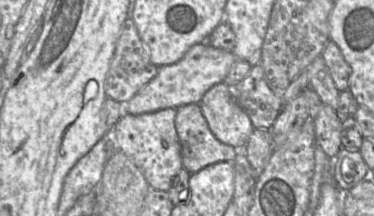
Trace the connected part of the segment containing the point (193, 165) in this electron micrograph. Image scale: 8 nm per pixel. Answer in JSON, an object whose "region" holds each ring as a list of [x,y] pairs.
{"region":[[[198,104],[176,109],[175,129],[182,166],[190,174],[218,162],[234,161],[236,149],[214,137]]]}

